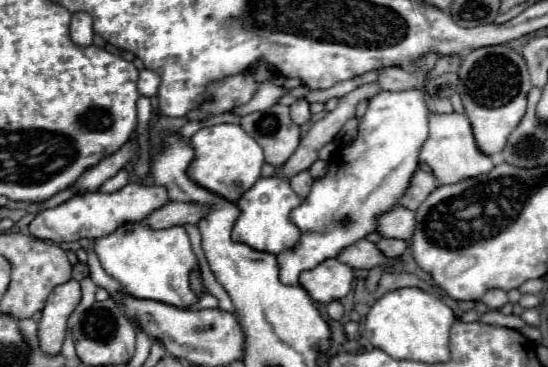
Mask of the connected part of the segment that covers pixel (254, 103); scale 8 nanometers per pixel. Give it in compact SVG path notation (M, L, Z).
M270 80L260 82L260 84L256 86L256 92L254 92L254 96L250 98L250 102L246 102L246 104L242 104L242 106L232 108L232 110L230 110L230 114L246 116L246 114L256 112L256 110L268 110L270 106L274 106L274 104L276 104L276 100L278 100L282 94L286 94L286 90L284 90L284 88L280 88L280 86L276 86L276 84L272 84Z

